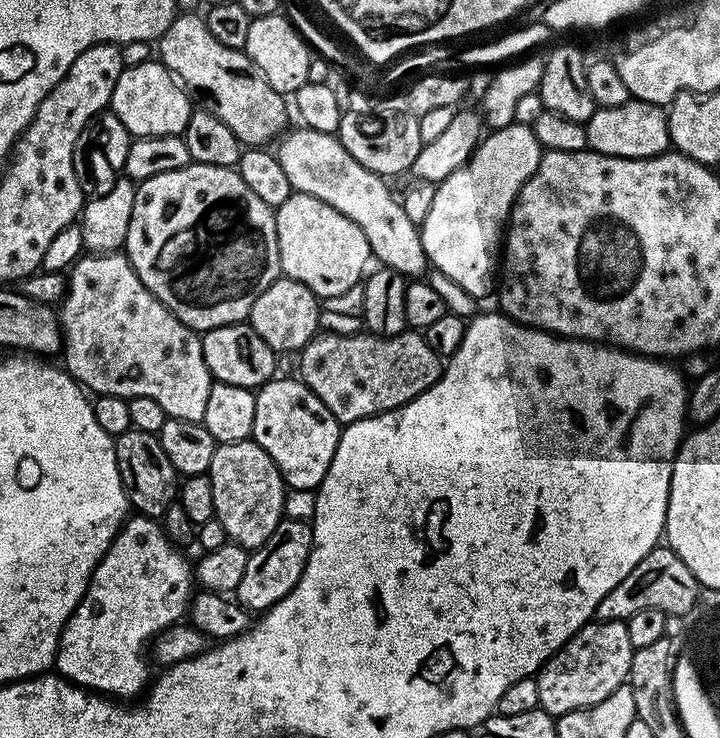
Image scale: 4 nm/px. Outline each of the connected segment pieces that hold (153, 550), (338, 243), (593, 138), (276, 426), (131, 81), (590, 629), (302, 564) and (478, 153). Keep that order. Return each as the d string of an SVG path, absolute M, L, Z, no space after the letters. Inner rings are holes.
M139 514L129 515L98 562L84 597L64 624L60 645L56 647L55 671L73 684L109 698L139 697L150 684L146 649L159 632L185 619L194 595L194 568L180 552L183 551L169 540L155 519Z
M293 191L292 196L275 209L275 214L280 271L287 279L302 282L302 286L325 301L344 296L356 283L356 287L361 283L364 267L373 259L373 254L366 234L362 234L346 214L298 191Z
M630 99L622 106L597 108L587 122L588 148L614 158L645 160L669 151L672 139L668 129L668 113L661 105Z
M280 379L269 380L256 392L251 439L262 446L266 454L270 454L289 489L315 490L319 488L322 478L326 478L326 470L330 470L342 425L299 379Z
M155 59L148 60L145 64L139 64L133 68L125 67L123 74L120 75L118 82L114 86L114 94L110 105L110 111L120 119L122 126L126 126L129 136L133 138L181 135L190 122L190 114L193 110L194 104L189 93L185 91L180 81Z
M601 620L585 624L545 662L535 677L540 707L558 717L610 698L628 679L633 651L625 621Z
M285 518L274 526L274 534L262 542L262 546L251 549L246 562L246 574L242 574L242 582L238 582L234 593L236 603L247 608L253 614L263 614L272 608L294 586L298 586L298 578L302 578L302 570L306 570L306 562L312 549L312 525L306 520Z
M513 122L507 124L505 128L489 131L481 139L472 157L458 170L454 170L450 178L436 185L430 214L426 214L423 224L419 225L422 246L428 255L429 265L442 270L446 278L458 282L458 286L462 286L466 294L483 298L491 288L493 291L494 281L498 276L498 261L502 256L502 241L506 235L508 217L512 214L512 208L516 204L522 186L539 166L541 155L540 143L532 133L531 127Z

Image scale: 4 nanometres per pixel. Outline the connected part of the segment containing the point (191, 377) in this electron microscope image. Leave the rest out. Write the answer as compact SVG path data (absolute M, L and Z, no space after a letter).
M123 251L81 255L80 259L72 265L70 271L67 273L66 291L62 303L59 305L58 315L60 317L60 330L62 333L63 367L66 369L68 375L77 384L87 389L89 393L102 396L123 396L125 398L133 396L154 398L154 402L158 402L158 406L162 406L162 410L171 419L185 420L186 422L194 422L195 424L203 421L206 414L206 398L210 398L210 390L214 381L210 370L206 366L206 362L202 358L202 339L192 329L186 327L165 304L158 302L158 298L154 298L154 294L150 294L150 290L146 290L142 278L138 278L138 274L132 269L132 263L130 263Z

